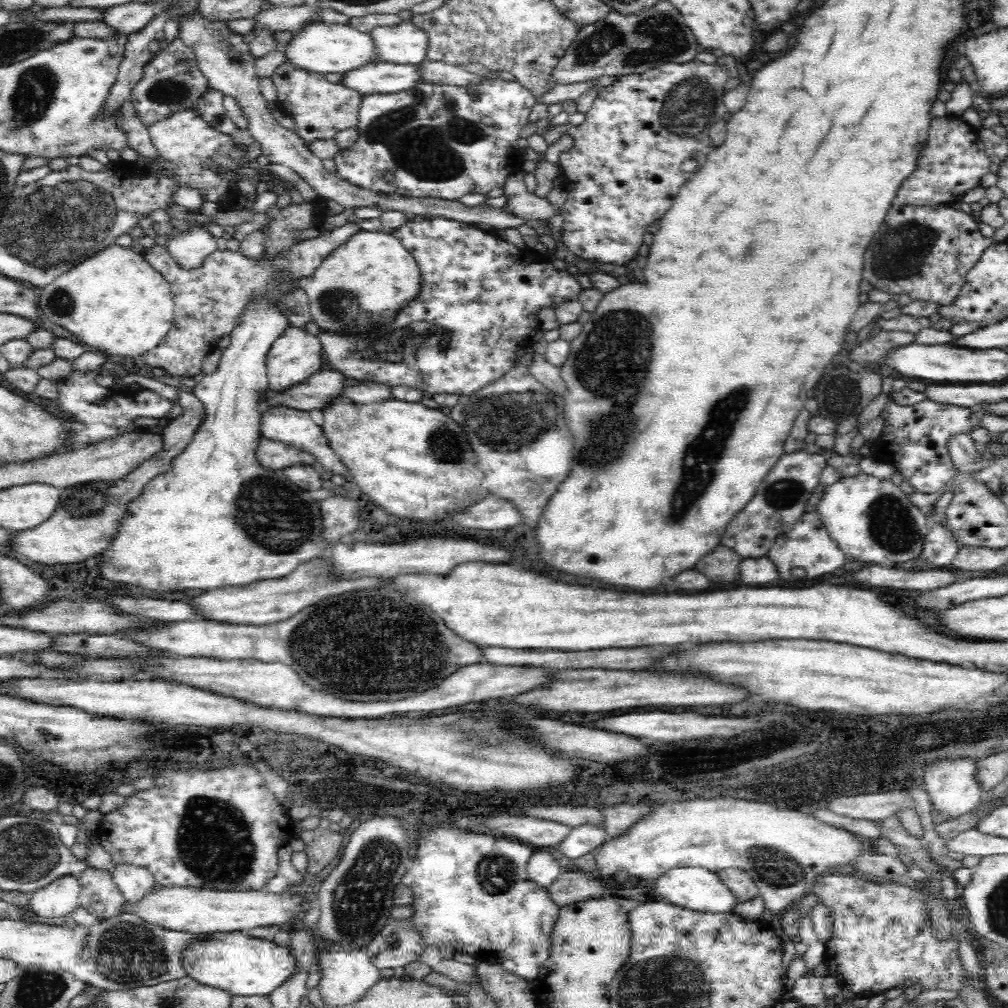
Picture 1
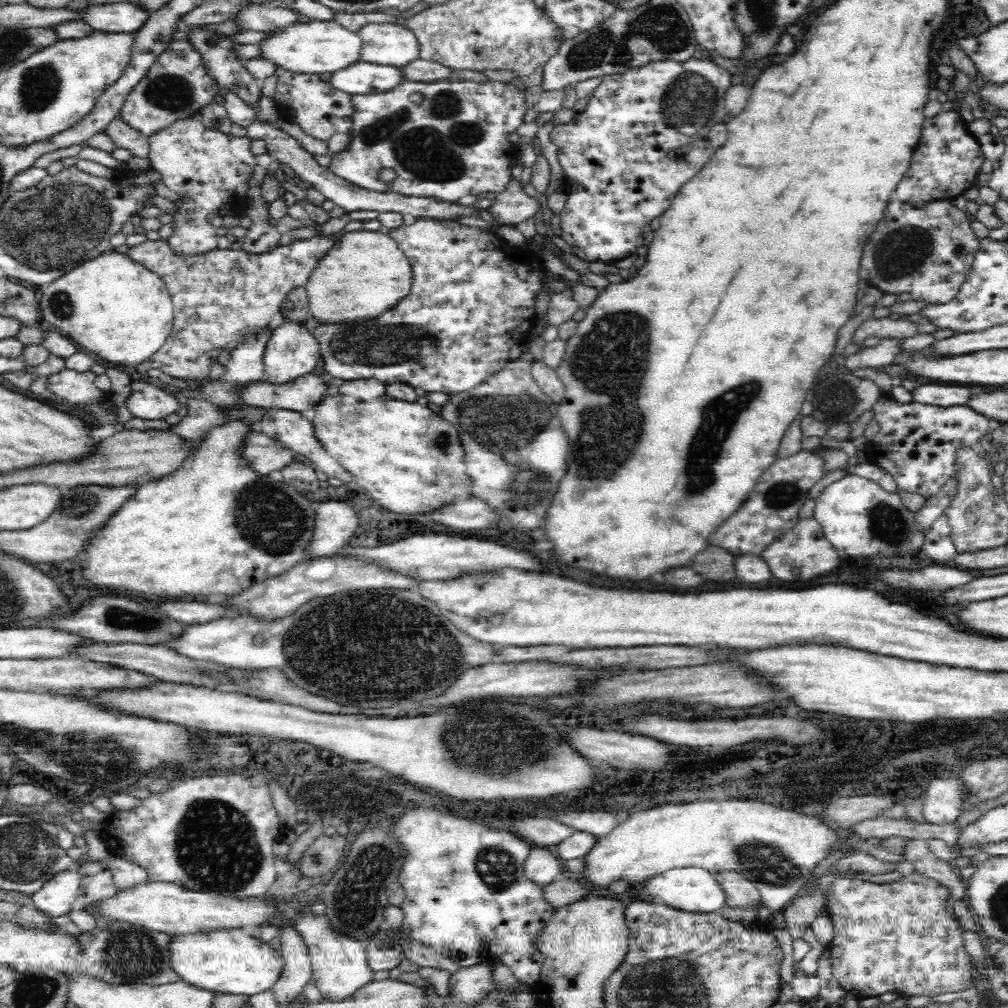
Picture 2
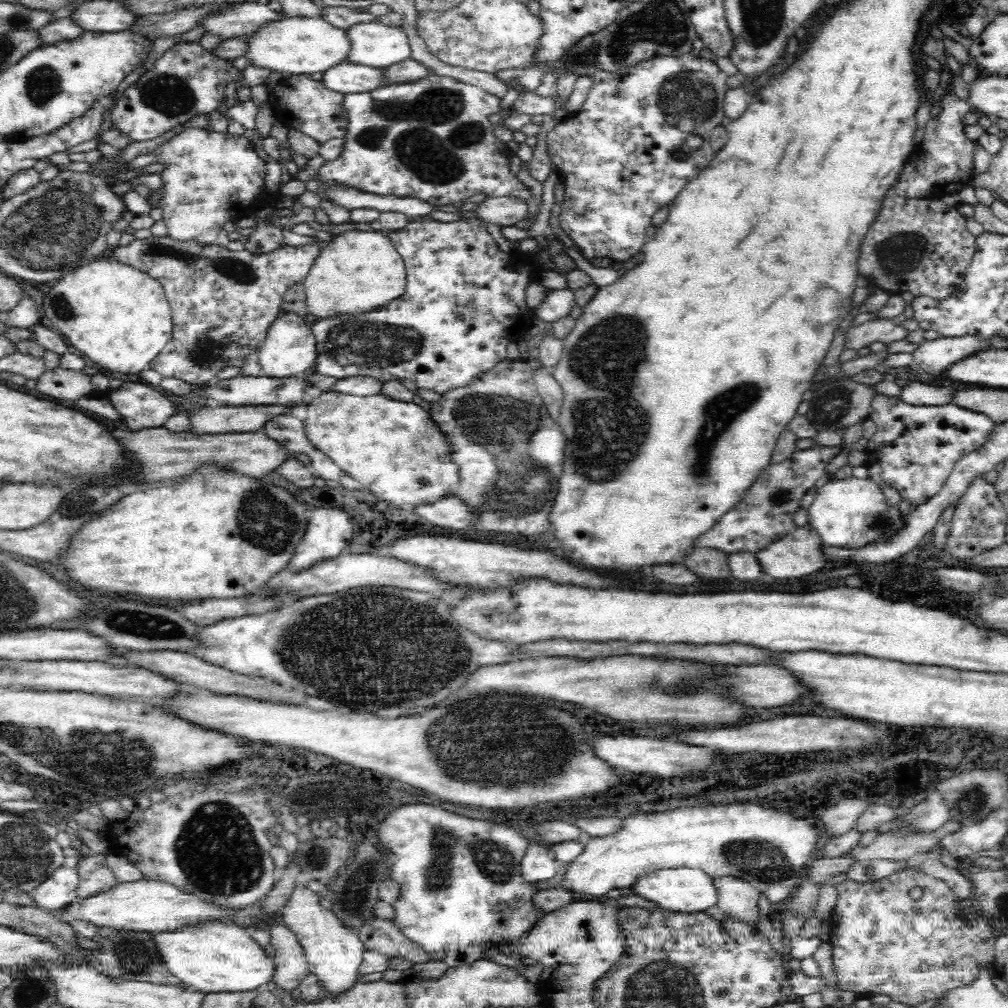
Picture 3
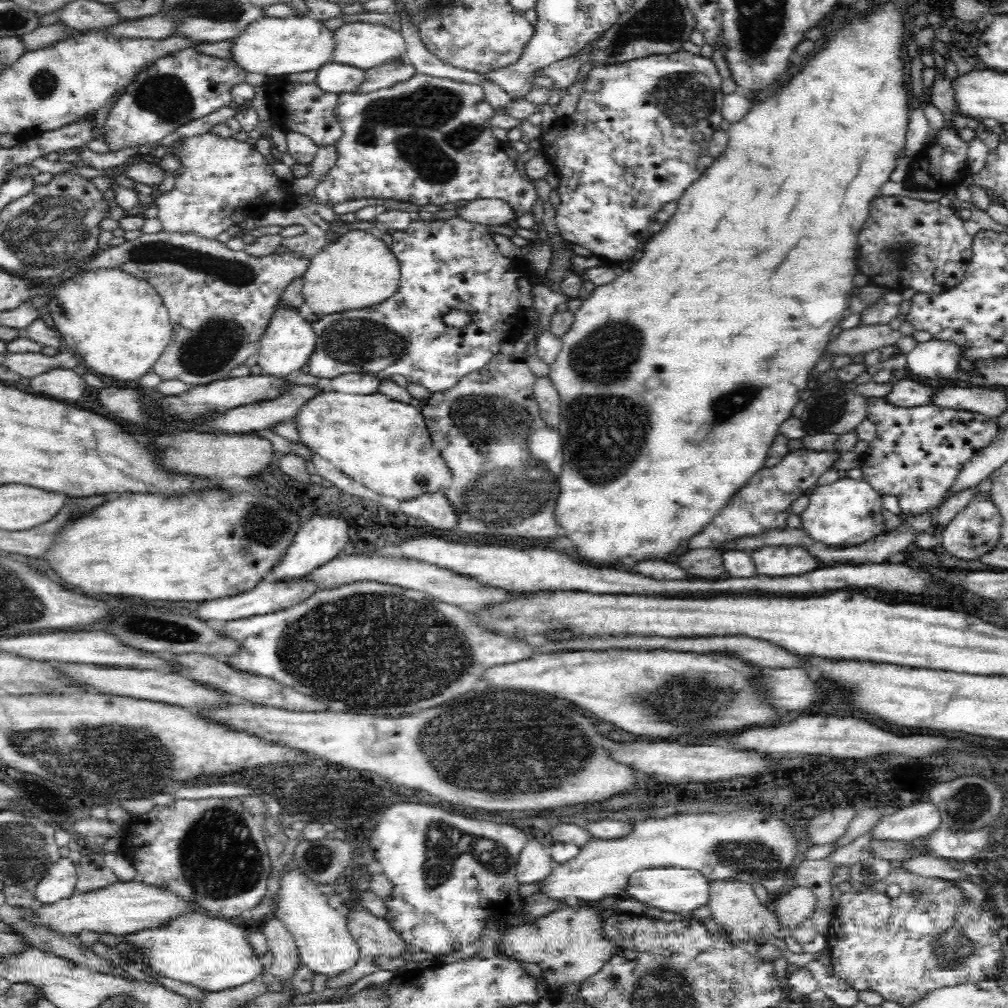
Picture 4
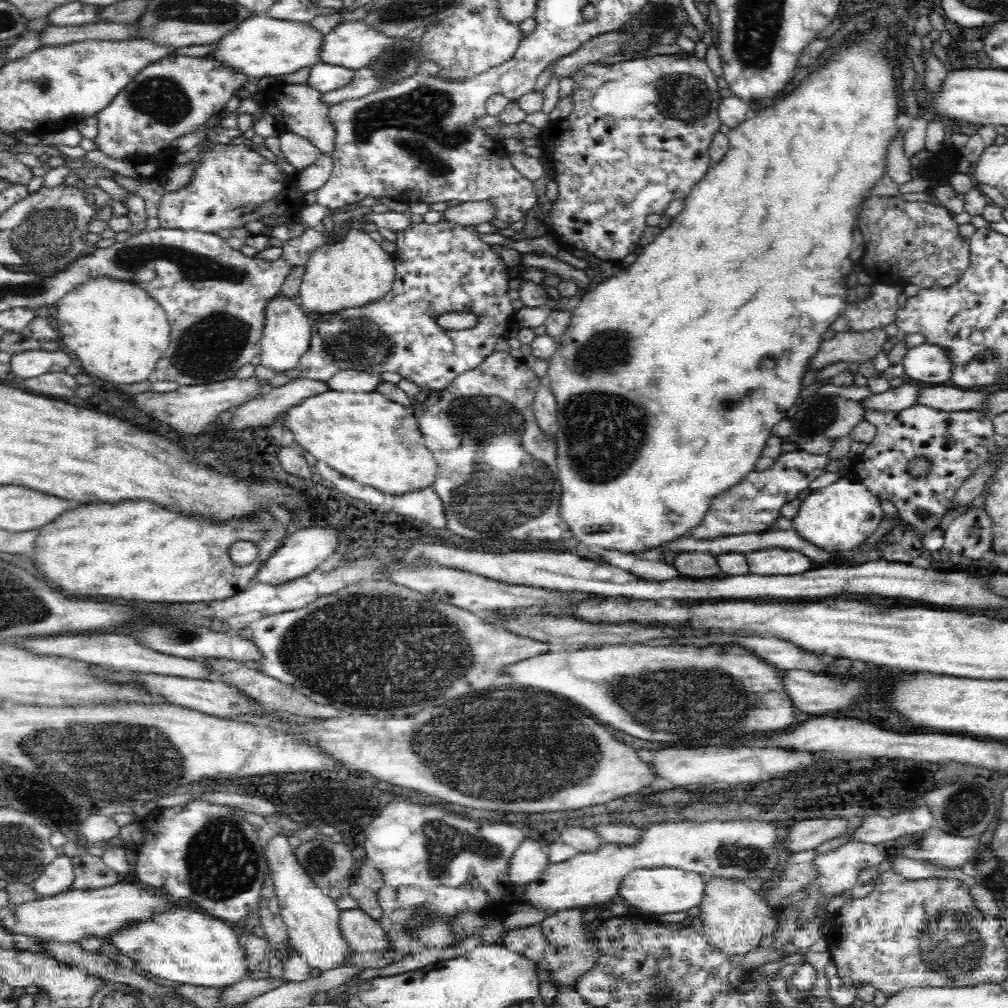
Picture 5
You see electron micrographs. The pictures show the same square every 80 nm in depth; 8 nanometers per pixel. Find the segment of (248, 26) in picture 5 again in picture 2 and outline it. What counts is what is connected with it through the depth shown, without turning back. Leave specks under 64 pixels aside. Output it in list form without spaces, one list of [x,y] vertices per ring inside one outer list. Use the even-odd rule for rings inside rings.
[[[312,20],[308,23],[297,23],[289,28],[270,34],[262,40],[262,59],[270,60],[278,67],[295,73],[322,74],[338,72],[344,68],[360,63],[364,42],[359,33],[351,32],[342,24]]]

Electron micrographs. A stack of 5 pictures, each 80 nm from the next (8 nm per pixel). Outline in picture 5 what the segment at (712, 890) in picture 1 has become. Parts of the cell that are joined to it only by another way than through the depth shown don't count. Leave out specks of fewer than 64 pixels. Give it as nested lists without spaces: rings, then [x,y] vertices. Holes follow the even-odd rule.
[[[641,868],[630,871],[624,876],[618,895],[630,906],[633,906],[639,916],[648,917],[649,914],[662,915],[671,912],[686,912],[694,906],[700,907],[704,898],[704,879],[694,871],[685,871],[681,868]]]

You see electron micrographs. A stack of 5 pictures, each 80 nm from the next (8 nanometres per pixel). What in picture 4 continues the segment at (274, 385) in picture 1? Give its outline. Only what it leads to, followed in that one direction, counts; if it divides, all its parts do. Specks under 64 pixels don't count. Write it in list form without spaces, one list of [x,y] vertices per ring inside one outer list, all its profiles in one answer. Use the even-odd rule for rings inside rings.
[[[280,304],[279,308],[276,308],[276,312],[272,314],[272,320],[262,335],[257,365],[261,367],[264,375],[275,377],[304,371],[308,360],[310,360],[310,355],[314,352],[315,338],[311,322],[303,318],[297,309]]]

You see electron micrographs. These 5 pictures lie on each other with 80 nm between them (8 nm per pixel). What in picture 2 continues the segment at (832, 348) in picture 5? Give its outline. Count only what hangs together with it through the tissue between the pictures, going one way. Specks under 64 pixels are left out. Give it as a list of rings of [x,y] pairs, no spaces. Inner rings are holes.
[[[901,316],[899,320],[882,317],[879,319],[869,318],[864,321],[854,332],[852,342],[862,343],[868,337],[902,337],[908,338],[916,334],[916,323]]]

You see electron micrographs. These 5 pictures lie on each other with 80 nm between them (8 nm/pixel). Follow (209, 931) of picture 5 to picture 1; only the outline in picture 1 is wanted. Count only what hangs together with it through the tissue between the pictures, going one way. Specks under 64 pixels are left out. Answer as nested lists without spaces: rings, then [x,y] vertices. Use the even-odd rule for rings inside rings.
[[[216,932],[209,936],[200,936],[199,942],[188,946],[182,954],[187,975],[205,986],[214,986],[228,990],[233,996],[264,996],[270,997],[273,991],[288,983],[297,976],[298,957],[290,947],[278,946],[276,942],[261,938],[252,938],[245,932]]]

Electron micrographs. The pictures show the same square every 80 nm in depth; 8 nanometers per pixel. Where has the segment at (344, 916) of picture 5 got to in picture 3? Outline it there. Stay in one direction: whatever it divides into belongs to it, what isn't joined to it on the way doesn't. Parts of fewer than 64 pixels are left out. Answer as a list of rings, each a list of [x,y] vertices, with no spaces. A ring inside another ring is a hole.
[[[376,917],[372,922],[360,927],[362,930],[358,935],[365,950],[372,949],[391,957],[401,956],[412,963],[432,962],[432,955],[406,937],[391,920]]]

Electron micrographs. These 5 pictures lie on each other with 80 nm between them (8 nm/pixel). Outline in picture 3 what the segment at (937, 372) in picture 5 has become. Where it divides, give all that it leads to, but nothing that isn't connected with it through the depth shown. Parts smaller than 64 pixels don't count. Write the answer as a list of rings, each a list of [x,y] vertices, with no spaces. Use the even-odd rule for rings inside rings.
[[[962,335],[955,337],[938,337],[936,340],[922,341],[912,352],[912,364],[917,364],[924,370],[940,370],[944,364],[963,359],[978,350],[990,349],[992,339],[982,335]]]

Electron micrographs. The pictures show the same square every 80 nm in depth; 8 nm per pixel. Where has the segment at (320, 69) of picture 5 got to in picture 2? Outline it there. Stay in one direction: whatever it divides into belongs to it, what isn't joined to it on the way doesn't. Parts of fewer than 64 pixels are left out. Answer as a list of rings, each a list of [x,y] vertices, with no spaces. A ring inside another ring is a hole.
[[[367,61],[334,72],[330,77],[330,84],[352,96],[391,92],[406,82],[402,67]]]

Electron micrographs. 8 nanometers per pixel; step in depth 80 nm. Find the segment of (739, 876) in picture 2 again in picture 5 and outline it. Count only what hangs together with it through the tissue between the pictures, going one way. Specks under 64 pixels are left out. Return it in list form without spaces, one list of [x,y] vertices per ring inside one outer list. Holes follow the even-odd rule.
[[[712,878],[704,886],[704,898],[700,904],[700,922],[706,937],[726,953],[744,953],[756,949],[760,940],[772,936],[778,927],[775,909],[766,903],[743,881],[726,878]]]

